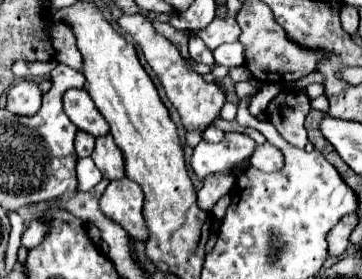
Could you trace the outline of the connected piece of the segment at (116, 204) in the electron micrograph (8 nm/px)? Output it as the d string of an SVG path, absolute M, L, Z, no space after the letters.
M130 178L112 180L100 198L100 210L118 222L134 240L144 246L148 240L148 228L142 216L142 188Z

